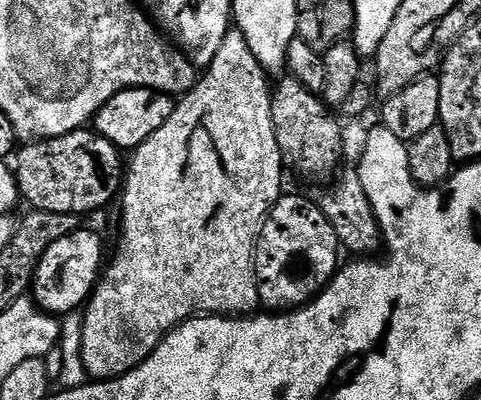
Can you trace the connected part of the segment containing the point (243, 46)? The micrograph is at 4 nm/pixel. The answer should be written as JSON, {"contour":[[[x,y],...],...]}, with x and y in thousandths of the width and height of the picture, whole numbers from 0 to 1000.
{"contour":[[[486,65],[472,73],[468,85],[468,105],[459,115],[459,125],[451,125],[451,145],[443,145],[439,163],[412,193],[410,208],[395,230],[387,233],[366,258],[360,285],[351,285],[351,295],[343,305],[343,315],[335,315],[335,325],[326,325],[318,335],[310,335],[310,345],[301,345],[301,355],[293,355],[293,365],[279,373],[270,383],[268,408],[260,420],[260,448],[252,473],[252,503],[256,500],[256,543],[247,550],[247,613],[239,620],[239,643],[229,643],[227,658],[216,668],[206,705],[198,715],[195,730],[189,735],[187,750],[181,753],[177,768],[170,773],[173,788],[173,905],[175,923],[181,928],[183,943],[191,953],[212,955],[216,950],[241,950],[247,940],[268,935],[293,905],[301,905],[318,885],[318,875],[347,838],[383,810],[389,800],[410,790],[518,790],[541,778],[543,763],[538,755],[538,728],[534,725],[534,705],[530,703],[530,608],[538,600],[538,580],[547,573],[547,553],[555,548],[555,535],[561,530],[563,518],[578,505],[588,470],[588,430],[593,433],[593,413],[588,405],[588,388],[576,365],[576,335],[568,325],[568,275],[563,273],[563,235],[568,228],[565,213],[559,208],[557,188],[547,178],[547,170],[534,155],[534,145],[526,145],[526,125],[518,125],[518,105],[509,105],[509,85],[501,85],[501,75]]]}

